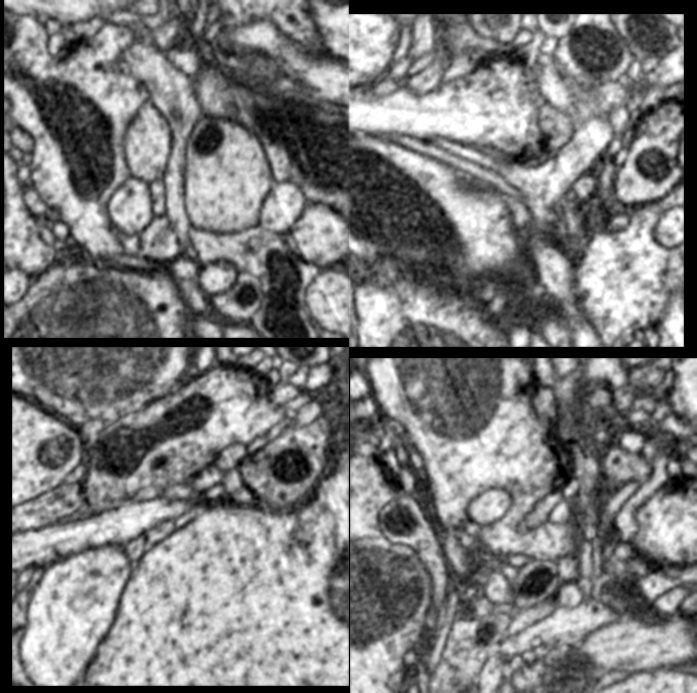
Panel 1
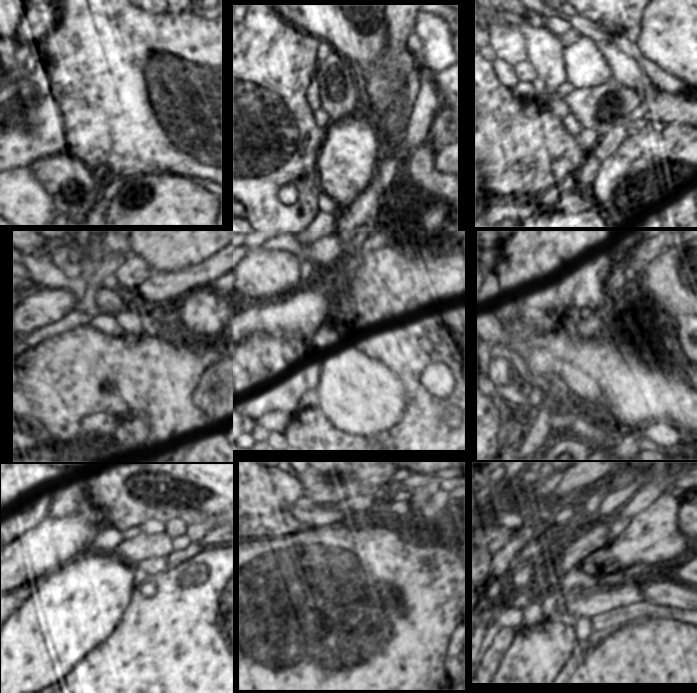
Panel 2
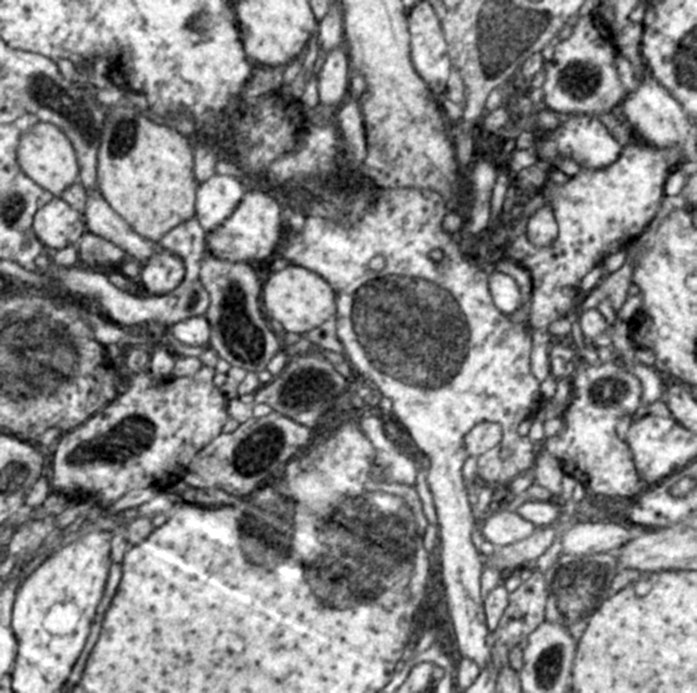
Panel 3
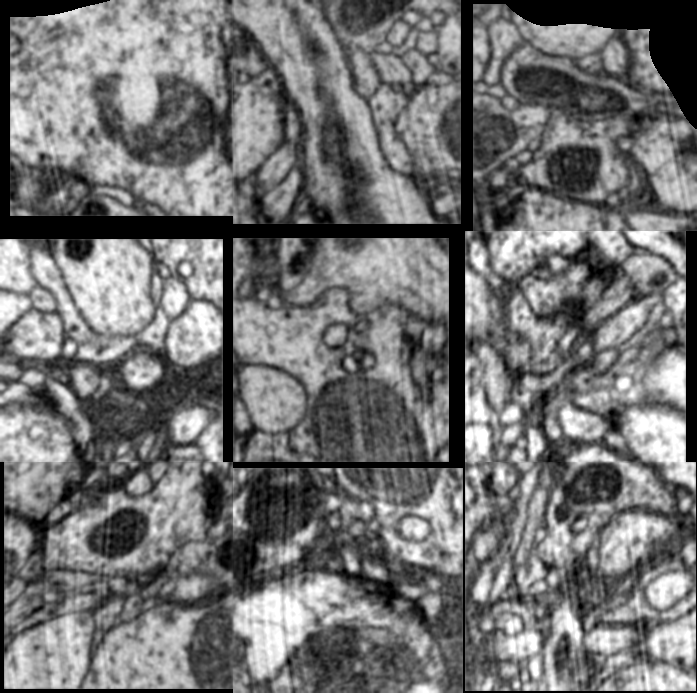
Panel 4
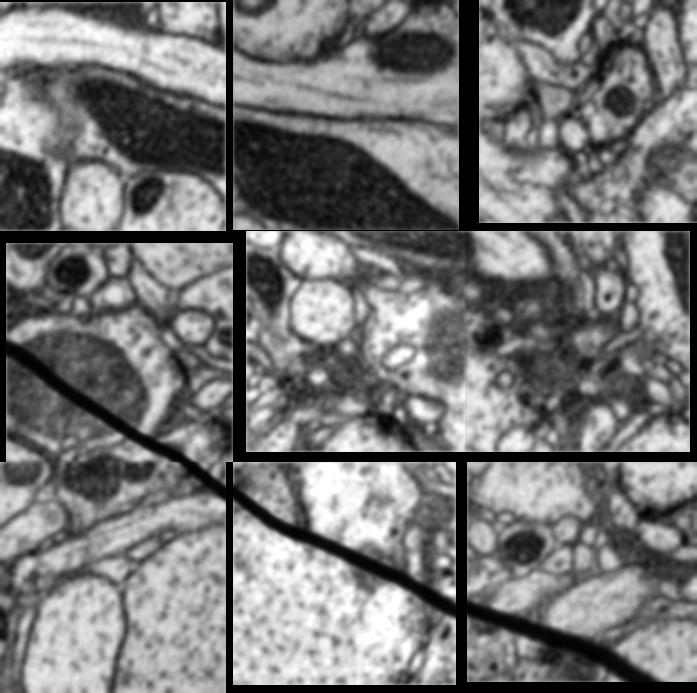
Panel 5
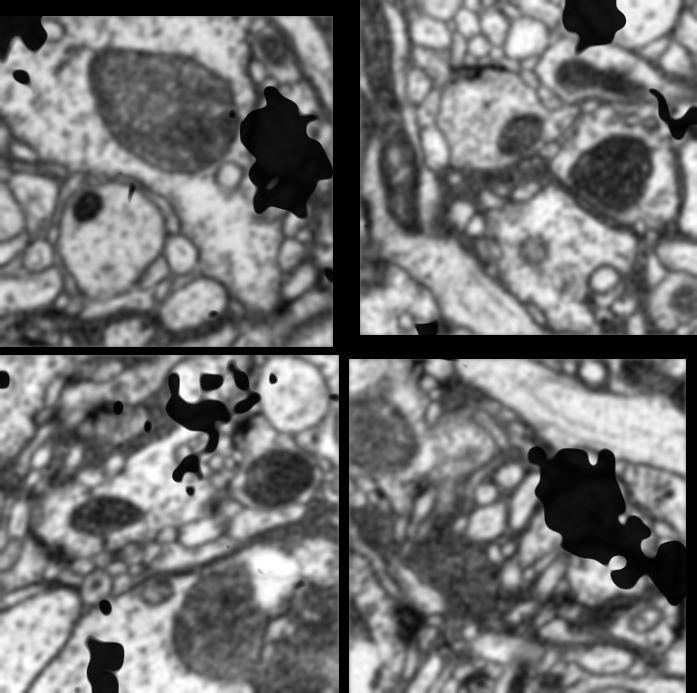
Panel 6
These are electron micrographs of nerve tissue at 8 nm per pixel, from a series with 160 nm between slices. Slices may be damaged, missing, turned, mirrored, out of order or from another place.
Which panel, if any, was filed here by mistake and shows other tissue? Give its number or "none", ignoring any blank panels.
none

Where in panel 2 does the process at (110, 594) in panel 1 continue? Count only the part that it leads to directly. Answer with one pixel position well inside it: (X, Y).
(64, 619)

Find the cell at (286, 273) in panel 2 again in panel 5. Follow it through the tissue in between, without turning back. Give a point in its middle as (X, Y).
(312, 255)

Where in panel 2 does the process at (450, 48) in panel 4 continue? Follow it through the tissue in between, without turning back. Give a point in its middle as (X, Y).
(587, 66)

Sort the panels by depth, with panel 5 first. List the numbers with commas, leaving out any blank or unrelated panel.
5, 1, 3, 4, 6, 2

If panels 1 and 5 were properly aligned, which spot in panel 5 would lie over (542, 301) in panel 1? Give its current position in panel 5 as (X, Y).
(520, 253)

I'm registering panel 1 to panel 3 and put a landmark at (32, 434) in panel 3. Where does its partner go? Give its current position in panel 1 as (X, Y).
(89, 413)

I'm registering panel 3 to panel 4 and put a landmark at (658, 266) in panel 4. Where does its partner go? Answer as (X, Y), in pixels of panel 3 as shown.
(693, 188)

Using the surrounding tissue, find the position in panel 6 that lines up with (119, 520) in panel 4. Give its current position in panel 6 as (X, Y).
(89, 502)

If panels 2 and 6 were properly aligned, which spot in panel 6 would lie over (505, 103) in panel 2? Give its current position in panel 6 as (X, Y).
(469, 75)

